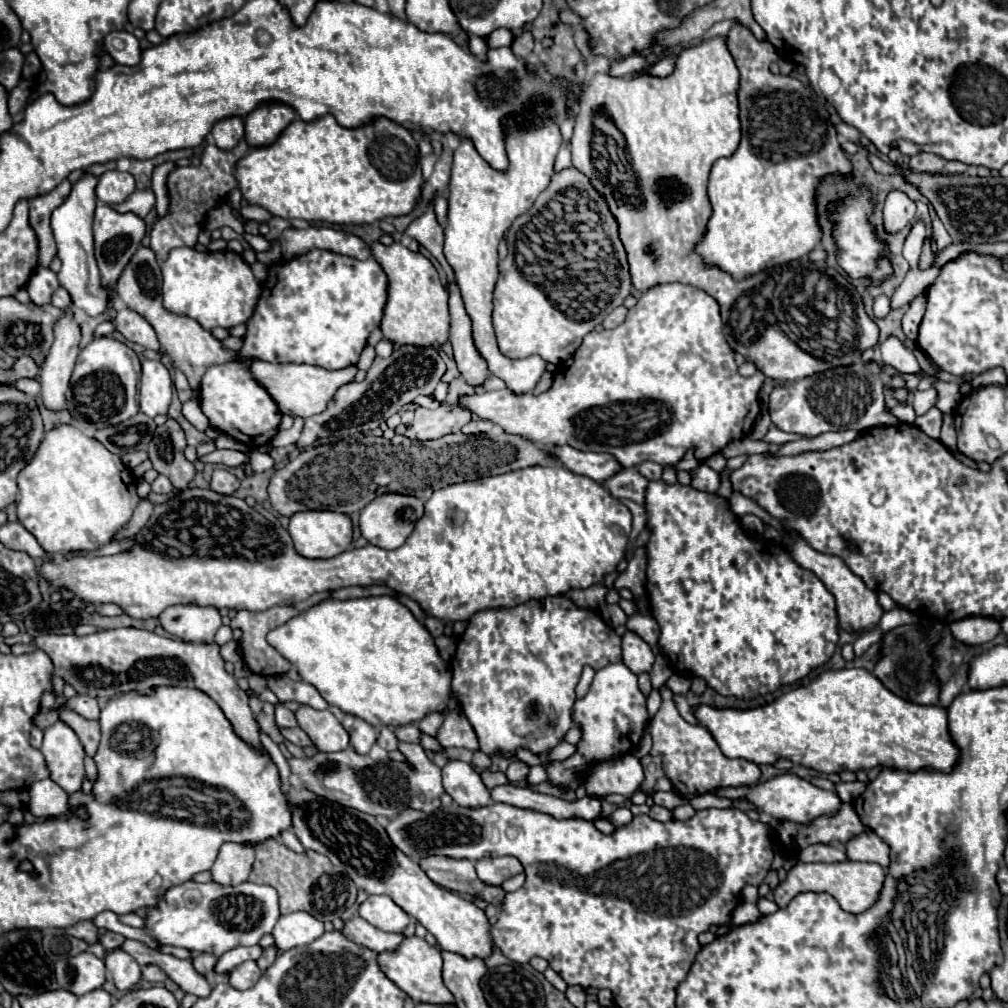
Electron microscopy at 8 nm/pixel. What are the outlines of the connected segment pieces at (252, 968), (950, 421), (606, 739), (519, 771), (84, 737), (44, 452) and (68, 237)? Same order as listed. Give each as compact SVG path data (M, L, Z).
M244 961L242 965L238 965L236 969L232 969L228 973L230 985L234 989L250 989L260 979L260 975L262 975L262 971L258 969L256 961Z
M944 414L941 427L940 440L952 451L959 452L957 448L954 418L951 414Z
M614 663L604 669L598 669L586 697L578 699L574 705L574 723L582 727L578 751L566 761L552 763L552 767L548 769L550 783L562 783L574 789L578 779L588 773L592 763L632 753L638 747L638 741L642 739L646 719L646 699L638 689L638 677L624 663Z
M512 761L510 767L506 769L506 777L510 783L520 783L526 779L526 775L528 775L528 767L522 761Z
M70 709L60 711L60 719L74 729L74 733L80 737L80 743L84 745L86 755L94 757L100 743L100 725L98 721L88 721L84 717L78 717L78 713L70 713Z
M68 423L44 433L32 461L18 475L18 487L18 521L52 555L106 545L130 521L140 501L134 475L120 457Z
M86 175L78 183L74 183L72 193L66 201L52 213L52 231L58 247L58 257L62 267L58 271L60 285L70 293L74 305L88 315L100 315L106 311L106 289L100 287L98 265L94 261L94 239L92 239L92 219L96 209L96 195L94 195L96 177Z

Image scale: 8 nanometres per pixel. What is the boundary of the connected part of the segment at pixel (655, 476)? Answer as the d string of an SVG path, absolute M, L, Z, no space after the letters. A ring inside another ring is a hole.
M644 461L644 463L640 463L636 469L638 469L648 481L658 481L658 479L662 477L662 471L664 471L662 465L652 463L652 461Z

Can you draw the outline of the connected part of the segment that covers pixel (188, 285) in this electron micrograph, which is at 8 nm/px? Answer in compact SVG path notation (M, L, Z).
M178 247L168 253L162 267L162 297L170 313L196 319L204 329L234 327L246 323L256 309L262 293L254 279L250 265L242 255L224 249L220 253L196 251L192 247Z

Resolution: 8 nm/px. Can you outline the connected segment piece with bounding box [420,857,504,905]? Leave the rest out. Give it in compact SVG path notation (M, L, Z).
M426 857L420 861L424 873L440 887L456 891L456 893L470 893L474 897L482 897L488 903L500 905L502 903L502 889L488 887L476 879L474 863L468 859L450 859L450 857Z

